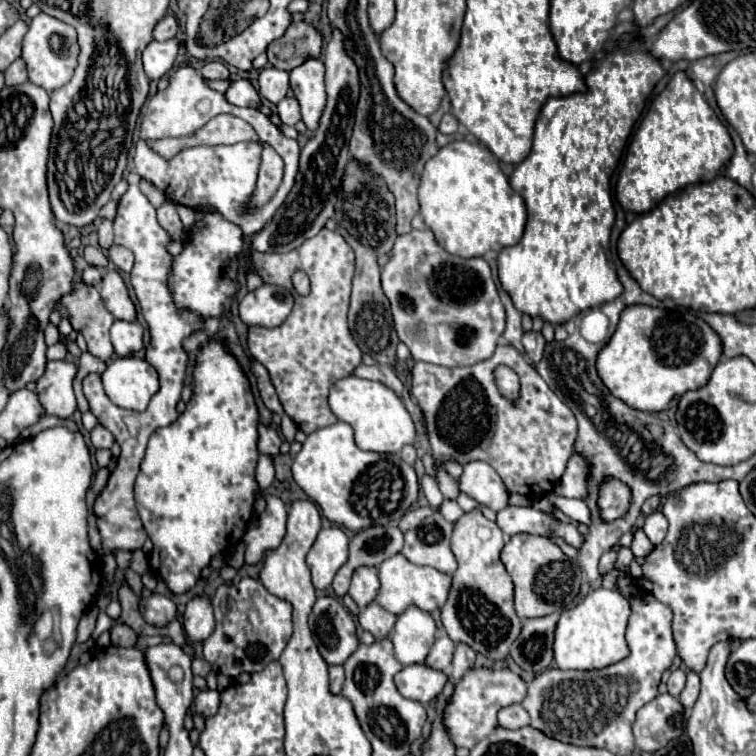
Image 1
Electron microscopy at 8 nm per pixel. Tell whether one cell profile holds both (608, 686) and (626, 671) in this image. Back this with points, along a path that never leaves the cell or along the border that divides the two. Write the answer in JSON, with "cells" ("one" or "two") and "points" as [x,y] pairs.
{"cells":"one","points":[[620,682]]}

